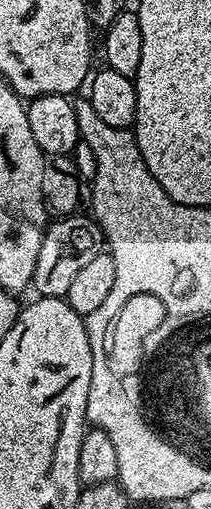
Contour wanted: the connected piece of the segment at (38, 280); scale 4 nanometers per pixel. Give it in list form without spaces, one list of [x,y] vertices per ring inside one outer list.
[[[87,215],[60,216],[52,220],[43,231],[41,251],[37,251],[37,267],[31,285],[40,297],[66,298],[73,275],[82,271],[98,253],[104,252],[105,238],[98,221]]]

